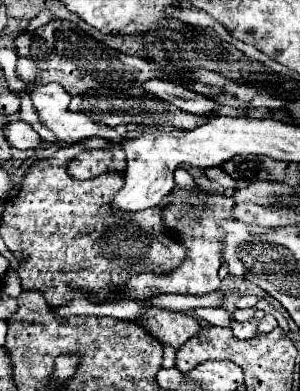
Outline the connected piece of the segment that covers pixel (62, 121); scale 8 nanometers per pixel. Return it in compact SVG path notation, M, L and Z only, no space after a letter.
M37 85L31 91L31 101L37 107L41 123L63 143L79 143L87 137L103 137L119 143L119 135L111 127L93 123L85 113L71 113L67 109L71 97L61 85Z

